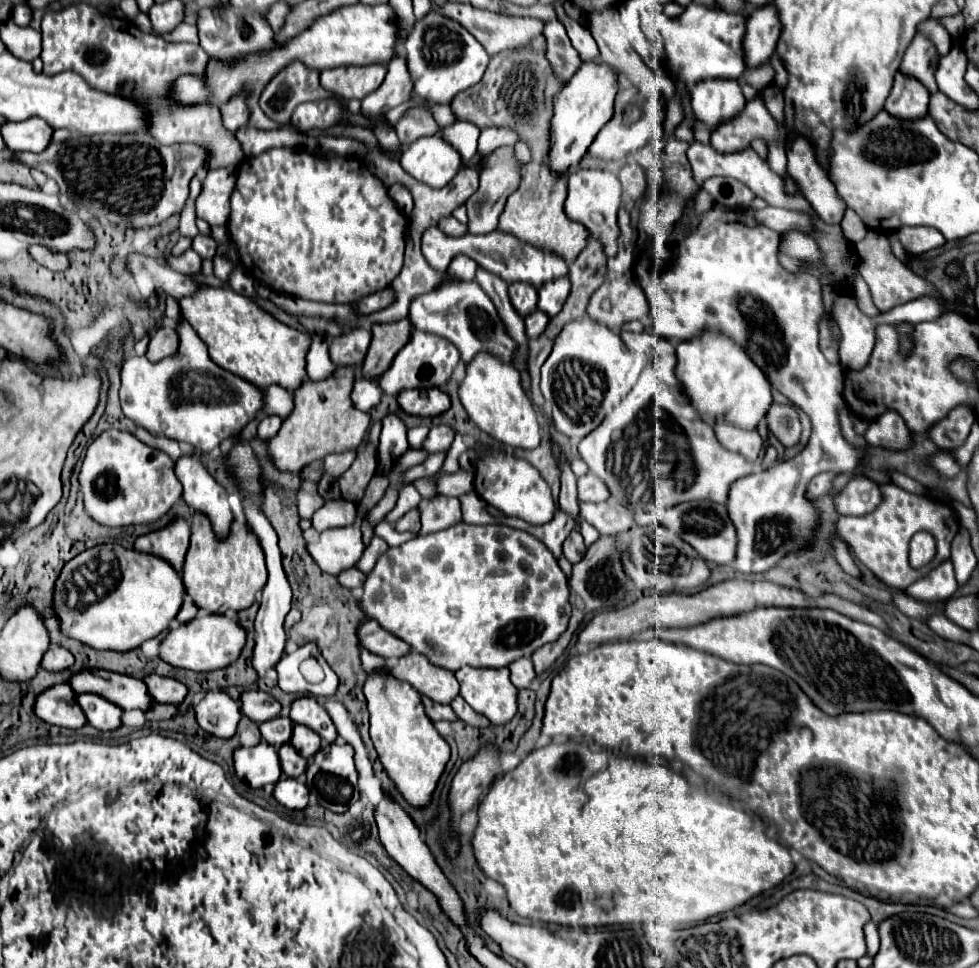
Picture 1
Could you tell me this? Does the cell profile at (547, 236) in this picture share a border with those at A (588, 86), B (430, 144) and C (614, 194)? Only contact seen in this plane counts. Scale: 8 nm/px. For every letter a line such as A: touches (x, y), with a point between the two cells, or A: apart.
A: touches (554, 171)
B: apart
C: touches (582, 225)

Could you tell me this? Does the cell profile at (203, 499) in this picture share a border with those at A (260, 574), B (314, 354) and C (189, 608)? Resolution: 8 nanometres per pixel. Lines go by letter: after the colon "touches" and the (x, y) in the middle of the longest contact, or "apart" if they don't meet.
A: touches (212, 528)
B: apart
C: apart

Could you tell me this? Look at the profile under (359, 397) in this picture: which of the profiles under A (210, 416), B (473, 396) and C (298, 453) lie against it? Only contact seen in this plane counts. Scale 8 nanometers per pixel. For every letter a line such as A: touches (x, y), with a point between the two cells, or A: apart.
A: apart
B: apart
C: touches (351, 399)

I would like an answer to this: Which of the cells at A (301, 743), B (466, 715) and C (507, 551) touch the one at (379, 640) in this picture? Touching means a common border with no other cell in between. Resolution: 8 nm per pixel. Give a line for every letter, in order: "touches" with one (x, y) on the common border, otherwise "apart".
A: apart
B: apart
C: touches (390, 632)

